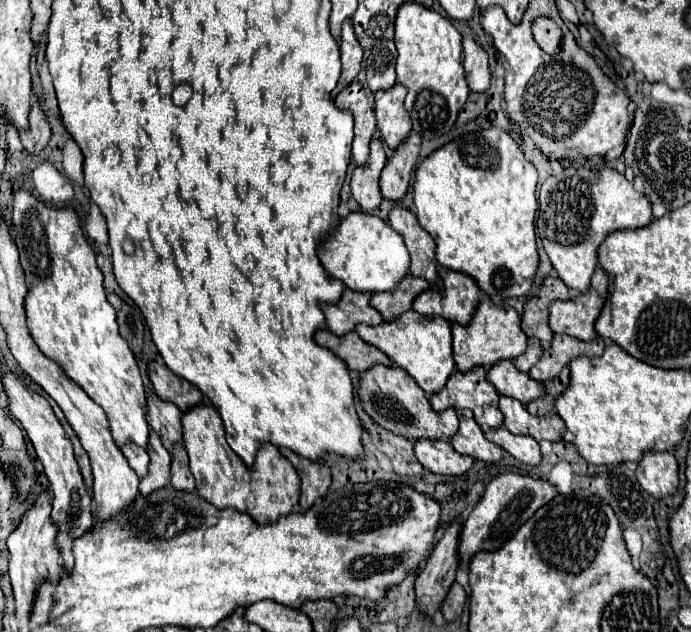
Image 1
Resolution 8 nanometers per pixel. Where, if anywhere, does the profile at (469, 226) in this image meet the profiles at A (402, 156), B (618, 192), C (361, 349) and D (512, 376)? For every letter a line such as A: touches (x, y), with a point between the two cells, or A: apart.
A: touches (415, 170)
B: touches (536, 214)
C: apart
D: apart

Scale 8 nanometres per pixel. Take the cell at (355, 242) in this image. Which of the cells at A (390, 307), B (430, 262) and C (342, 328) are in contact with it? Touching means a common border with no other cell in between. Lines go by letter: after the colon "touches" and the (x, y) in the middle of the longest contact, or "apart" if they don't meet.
A: touches (393, 290)
B: touches (404, 242)
C: touches (357, 291)

